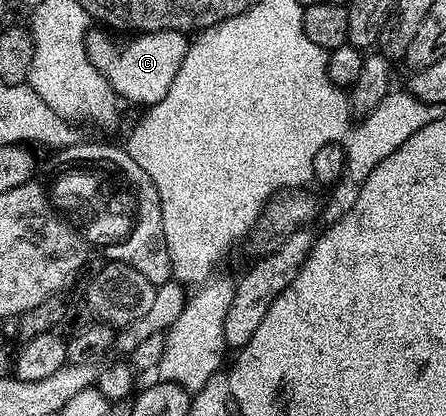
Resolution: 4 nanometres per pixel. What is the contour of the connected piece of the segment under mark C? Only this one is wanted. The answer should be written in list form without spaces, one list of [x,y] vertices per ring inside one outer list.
[[[91,27],[87,30],[85,51],[93,67],[97,67],[97,71],[101,71],[105,79],[109,79],[116,97],[124,102],[132,101],[135,105],[150,107],[165,99],[165,91],[169,91],[177,71],[181,71],[188,44],[188,34],[168,29],[152,33],[116,35],[103,27]]]

